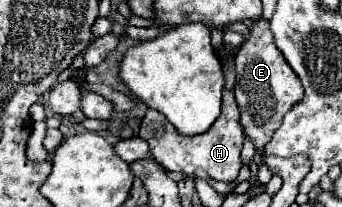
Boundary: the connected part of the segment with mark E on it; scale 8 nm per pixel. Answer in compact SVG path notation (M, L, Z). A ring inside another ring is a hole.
M256 19L250 27L250 35L240 45L236 53L236 103L240 107L240 123L244 133L254 139L258 151L264 151L264 145L270 141L272 133L282 125L282 117L292 109L292 105L302 97L302 85L280 49L274 43L272 31L266 19Z

